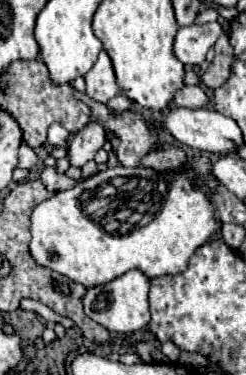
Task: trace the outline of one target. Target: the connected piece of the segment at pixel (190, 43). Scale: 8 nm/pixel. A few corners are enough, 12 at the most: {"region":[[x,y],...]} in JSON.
{"region":[[221,25],[179,27],[175,55],[201,65],[221,35]]}

